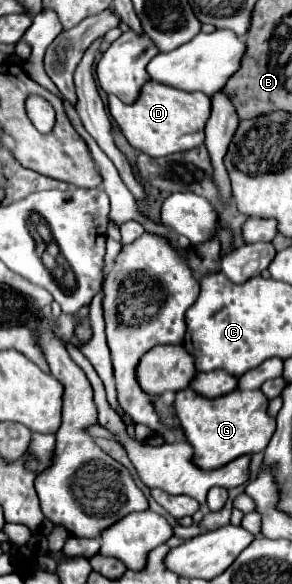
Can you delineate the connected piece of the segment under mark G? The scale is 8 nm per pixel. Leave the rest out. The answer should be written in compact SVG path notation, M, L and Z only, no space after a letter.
M186 387L176 393L174 411L186 433L186 441L194 447L194 463L202 469L216 469L240 455L264 451L274 433L274 417L268 415L268 399L260 389L236 389L210 399Z

